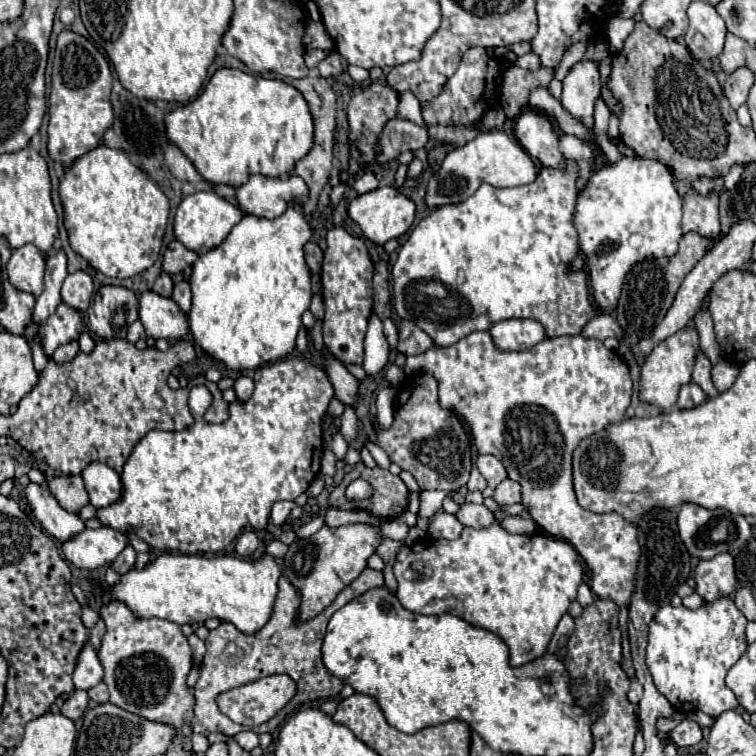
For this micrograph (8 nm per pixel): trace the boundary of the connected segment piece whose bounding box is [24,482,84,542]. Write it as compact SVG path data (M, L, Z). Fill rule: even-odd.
M28 482L24 486L24 494L30 502L30 508L32 508L36 520L46 530L46 534L64 542L64 540L68 540L74 534L84 530L84 522L76 514L66 512L56 502L56 498L48 492L48 488L34 484L34 482Z

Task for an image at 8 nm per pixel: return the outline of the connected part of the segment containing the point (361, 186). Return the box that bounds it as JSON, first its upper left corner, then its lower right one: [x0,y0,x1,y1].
[354,172,378,194]

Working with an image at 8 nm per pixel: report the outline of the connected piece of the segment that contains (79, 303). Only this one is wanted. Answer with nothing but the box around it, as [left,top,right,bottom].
[62,270,94,312]

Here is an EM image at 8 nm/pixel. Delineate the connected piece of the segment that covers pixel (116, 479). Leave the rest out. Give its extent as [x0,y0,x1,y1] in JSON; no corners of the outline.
[82,462,122,508]

